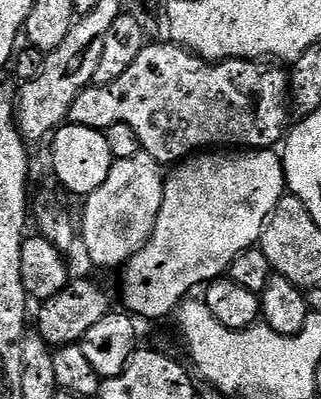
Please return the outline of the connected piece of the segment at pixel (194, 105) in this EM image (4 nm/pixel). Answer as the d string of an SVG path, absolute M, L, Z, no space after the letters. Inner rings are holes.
M170 40L164 42L152 41L144 46L141 56L133 60L132 66L125 71L122 76L117 76L113 84L108 86L96 86L94 84L87 87L86 90L73 100L73 108L69 108L67 113L70 125L84 126L94 130L107 131L113 124L129 124L133 132L137 132L141 143L142 153L153 156L160 164L178 164L208 148L246 148L248 150L269 150L278 147L284 141L285 135L289 130L289 121L287 122L287 102L289 106L289 74L282 65L276 64L271 60L252 60L250 58L229 58L226 62L208 62L206 58L200 58L199 55L191 53L183 46L176 46Z

